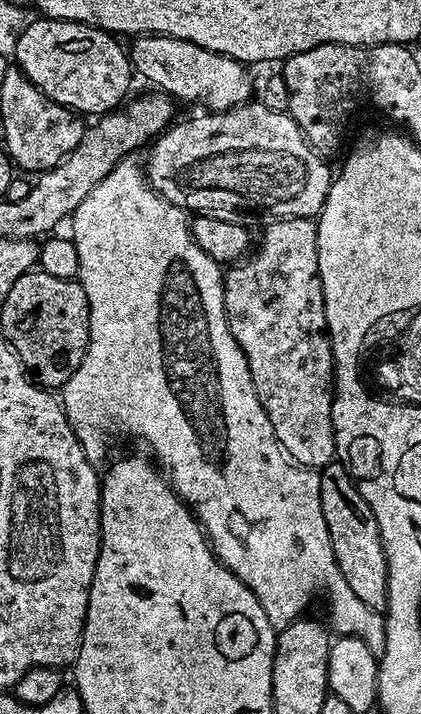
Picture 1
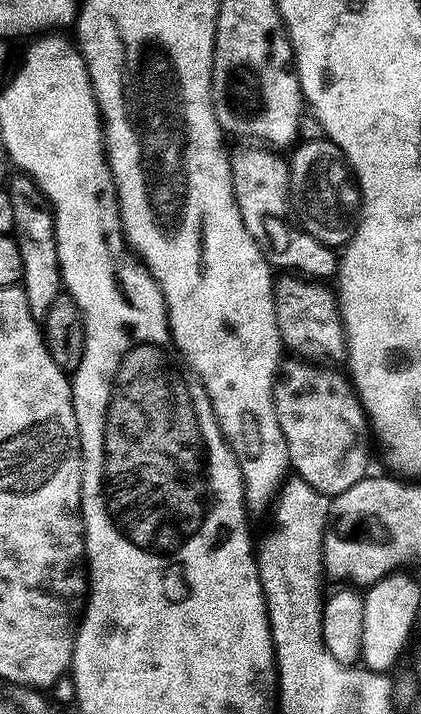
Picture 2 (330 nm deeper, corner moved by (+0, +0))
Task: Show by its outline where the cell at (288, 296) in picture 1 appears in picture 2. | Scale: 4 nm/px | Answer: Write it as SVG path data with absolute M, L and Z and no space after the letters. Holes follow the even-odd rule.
M303 358L285 359L276 374L276 384L272 388L278 426L282 430L282 438L286 438L291 471L299 479L314 486L314 490L329 498L342 494L342 490L350 490L354 482L358 482L370 472L368 468L370 421L364 414L364 408L360 404L360 398L352 386L351 379L343 371L335 372L332 368L335 367L325 366L320 362L309 362Z

